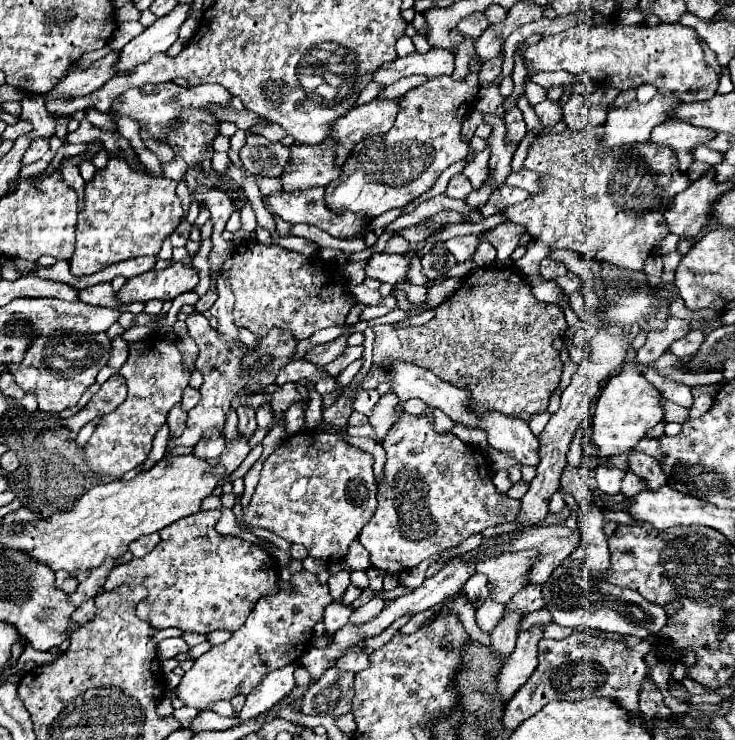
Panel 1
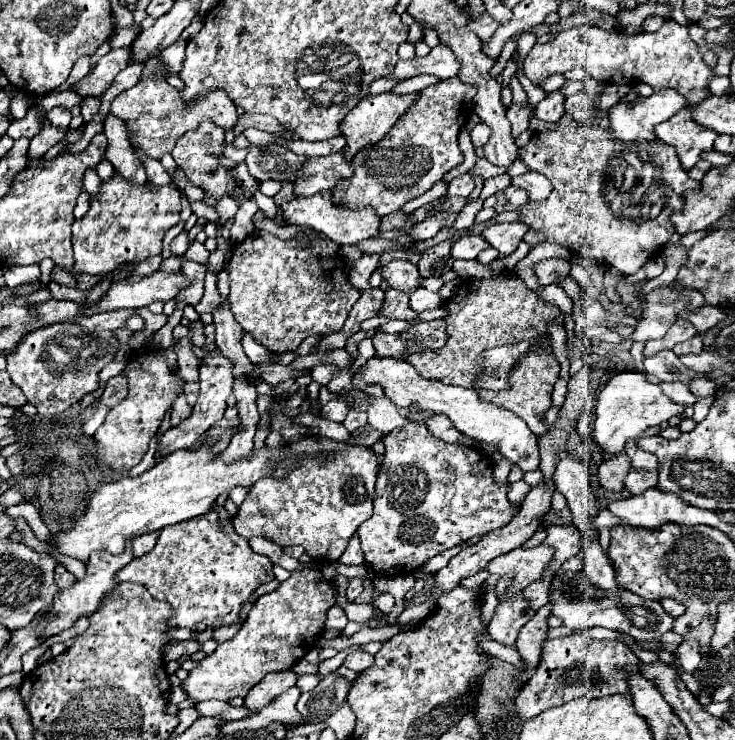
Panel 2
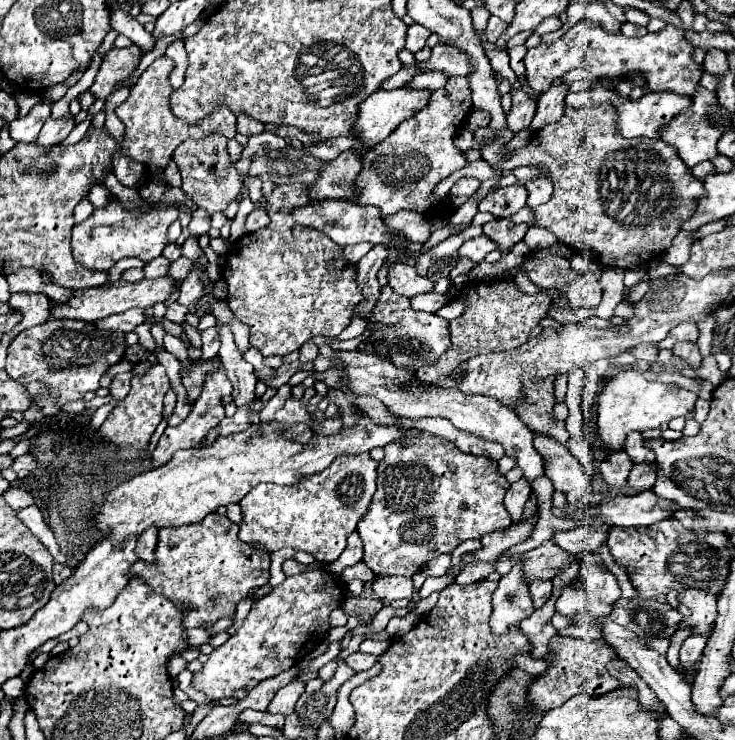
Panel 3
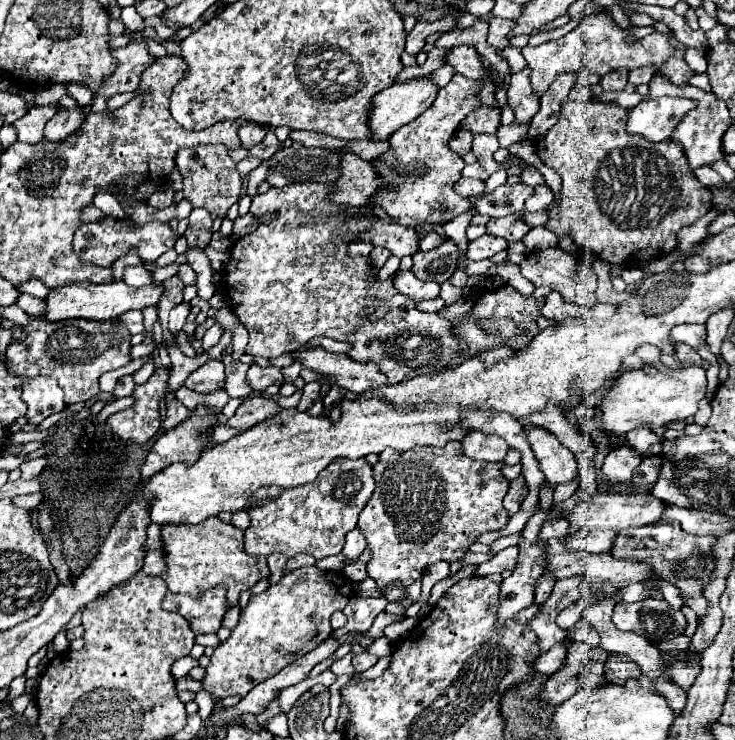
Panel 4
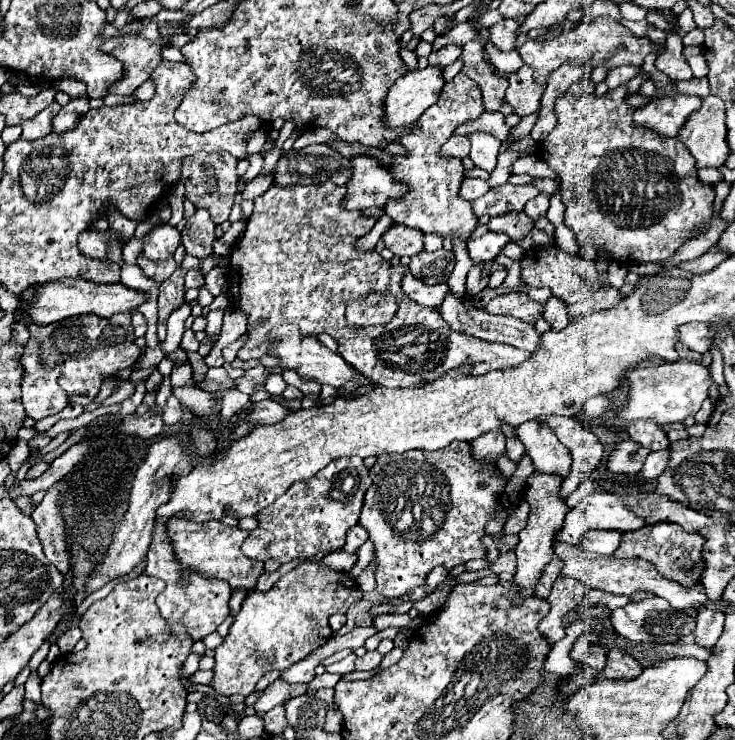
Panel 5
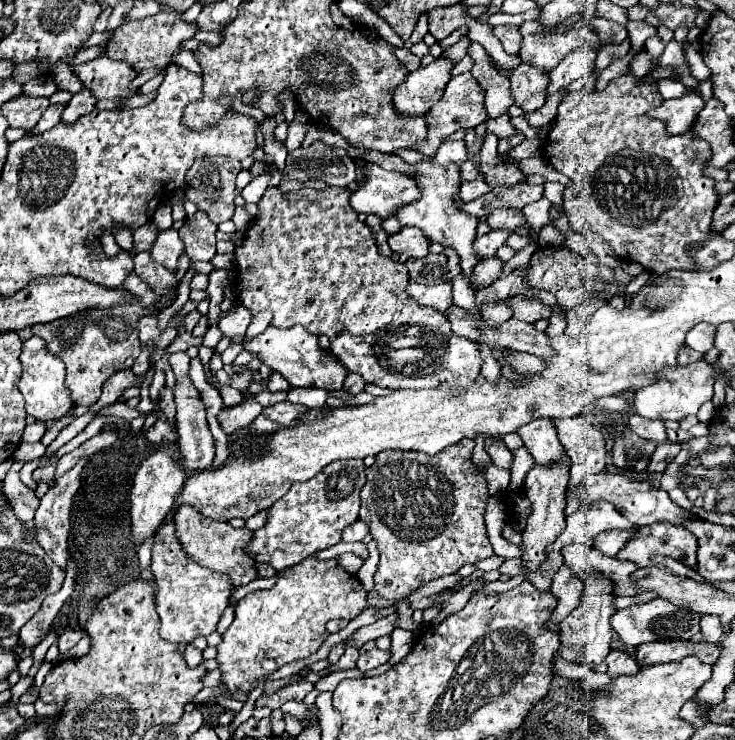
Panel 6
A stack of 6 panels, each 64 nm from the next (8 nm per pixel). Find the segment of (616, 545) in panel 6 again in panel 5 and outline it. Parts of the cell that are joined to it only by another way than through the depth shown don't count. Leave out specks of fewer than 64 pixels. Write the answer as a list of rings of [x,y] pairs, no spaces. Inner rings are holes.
[[[590,530],[582,540],[582,548],[602,556],[610,556],[620,544],[620,530]]]

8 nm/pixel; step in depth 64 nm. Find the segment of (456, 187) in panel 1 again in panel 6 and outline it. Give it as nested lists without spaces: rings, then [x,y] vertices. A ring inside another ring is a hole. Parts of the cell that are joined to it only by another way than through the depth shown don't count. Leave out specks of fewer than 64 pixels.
[[[476,178],[476,180],[470,180],[470,182],[464,182],[462,188],[460,188],[460,200],[462,202],[470,202],[474,198],[480,198],[484,196],[486,192],[490,192],[490,184],[482,178]]]

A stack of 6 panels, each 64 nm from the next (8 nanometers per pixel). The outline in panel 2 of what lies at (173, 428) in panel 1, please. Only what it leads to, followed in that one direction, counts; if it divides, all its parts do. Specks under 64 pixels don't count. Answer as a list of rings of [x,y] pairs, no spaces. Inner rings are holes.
[[[180,396],[180,398],[172,404],[172,414],[170,414],[170,422],[172,422],[172,426],[178,426],[182,420],[186,420],[186,418],[190,416],[190,412],[192,412],[192,408],[188,406],[186,398]]]

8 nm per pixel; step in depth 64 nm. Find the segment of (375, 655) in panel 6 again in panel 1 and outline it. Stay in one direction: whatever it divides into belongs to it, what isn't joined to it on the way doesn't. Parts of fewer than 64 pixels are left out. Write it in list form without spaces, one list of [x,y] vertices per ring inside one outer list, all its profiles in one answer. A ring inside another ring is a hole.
[[[348,652],[342,658],[338,658],[338,662],[336,662],[338,668],[348,670],[348,672],[354,672],[354,674],[360,672],[360,670],[364,670],[368,664],[370,664],[368,662],[368,656],[362,654],[362,652]]]

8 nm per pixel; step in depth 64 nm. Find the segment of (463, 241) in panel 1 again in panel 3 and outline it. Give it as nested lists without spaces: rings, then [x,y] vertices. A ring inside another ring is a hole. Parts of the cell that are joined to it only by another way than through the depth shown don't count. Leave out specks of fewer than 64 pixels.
[[[482,234],[482,236],[478,236],[478,238],[466,240],[466,242],[460,246],[458,256],[468,258],[468,260],[472,260],[472,262],[482,262],[484,256],[486,256],[488,252],[492,252],[492,250],[496,250],[494,242],[490,242],[490,238],[486,238],[486,236]]]

